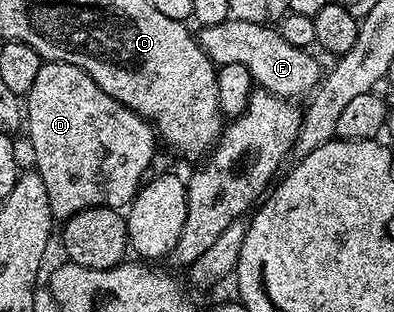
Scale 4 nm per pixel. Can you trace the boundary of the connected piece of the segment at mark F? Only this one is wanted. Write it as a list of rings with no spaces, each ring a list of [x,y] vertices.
[[[232,17],[221,21],[221,25],[199,27],[197,38],[199,48],[205,52],[212,63],[219,67],[245,65],[245,69],[249,69],[252,80],[268,95],[295,101],[298,100],[298,95],[306,96],[320,82],[319,63],[310,55],[312,52],[289,44],[279,29],[266,23],[241,21]]]

